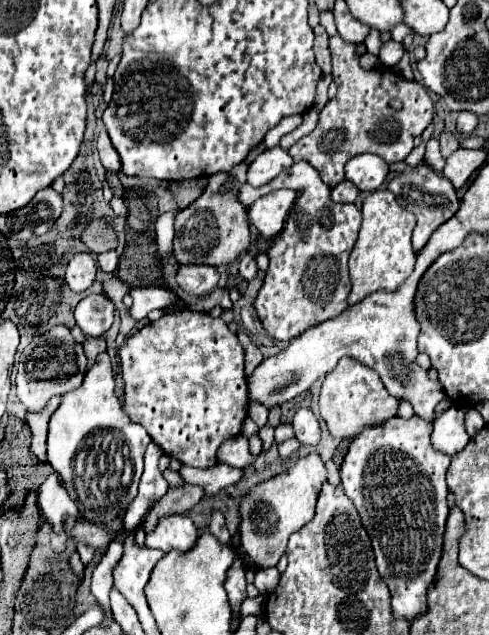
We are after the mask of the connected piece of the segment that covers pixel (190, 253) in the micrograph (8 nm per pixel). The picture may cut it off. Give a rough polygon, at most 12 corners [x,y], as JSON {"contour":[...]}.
{"contour":[[246,163],[212,175],[176,217],[180,265],[228,265],[250,245],[236,193]]}

